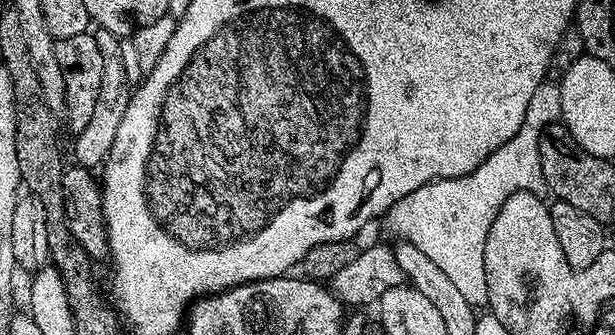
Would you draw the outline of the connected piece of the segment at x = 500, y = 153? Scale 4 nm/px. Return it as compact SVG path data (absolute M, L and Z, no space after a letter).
M547 79L540 87L536 87L536 95L532 95L528 103L528 111L524 115L524 123L520 123L520 131L516 131L516 135L512 135L508 143L496 147L496 151L492 151L492 155L488 155L488 159L484 159L480 167L476 167L468 175L430 181L424 187L416 187L412 195L404 195L404 199L397 201L384 218L385 224L390 224L391 231L395 233L395 238L415 244L417 250L424 251L452 279L454 286L470 305L486 307L490 303L488 275L484 271L484 243L488 239L492 219L496 219L504 199L508 199L508 195L512 195L517 189L527 189L530 193L539 195L547 192L544 171L540 167L540 135L547 125L555 124L560 115L560 85Z

